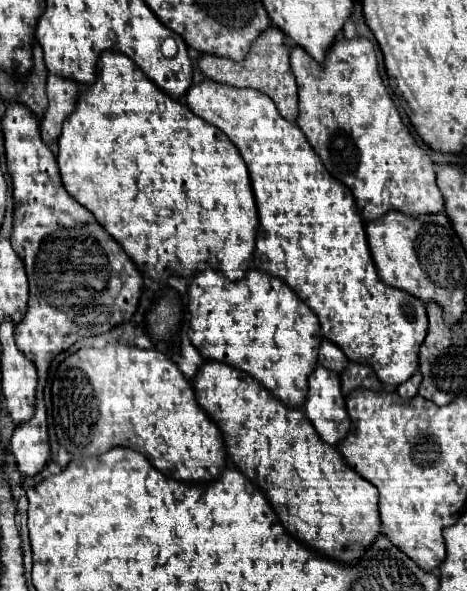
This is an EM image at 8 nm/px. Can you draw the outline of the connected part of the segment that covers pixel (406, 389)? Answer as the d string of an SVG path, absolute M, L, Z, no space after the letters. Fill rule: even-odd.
M416 371L408 381L404 381L402 385L398 385L398 389L396 389L396 391L398 391L398 395L400 395L400 397L414 397L414 395L416 395L416 391L418 391L420 379L422 379L422 377L420 377L420 373Z

